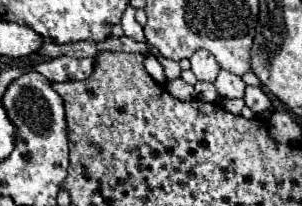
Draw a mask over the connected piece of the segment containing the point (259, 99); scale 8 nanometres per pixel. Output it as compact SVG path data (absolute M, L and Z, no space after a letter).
M246 87L246 97L244 97L246 105L254 111L254 115L262 115L262 113L272 113L274 111L274 103L268 97L268 93L260 87Z

